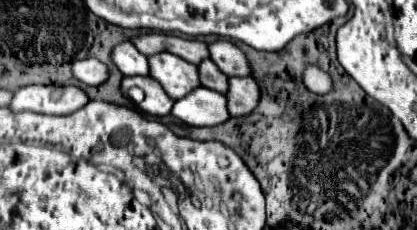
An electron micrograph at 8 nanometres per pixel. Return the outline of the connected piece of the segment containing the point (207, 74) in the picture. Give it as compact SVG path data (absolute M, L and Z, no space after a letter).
M204 59L204 63L200 63L198 69L200 69L200 81L204 87L220 91L220 93L228 91L228 77L216 67L212 59Z

